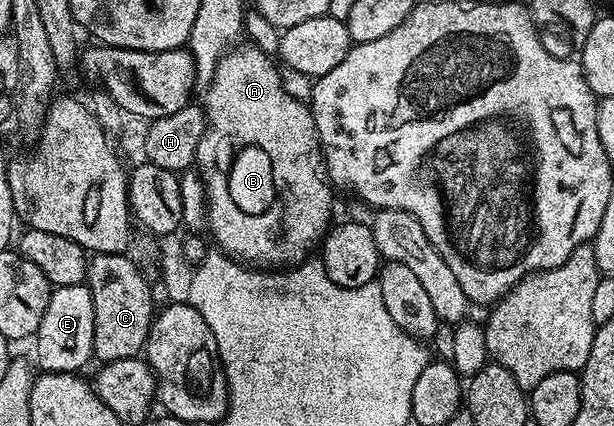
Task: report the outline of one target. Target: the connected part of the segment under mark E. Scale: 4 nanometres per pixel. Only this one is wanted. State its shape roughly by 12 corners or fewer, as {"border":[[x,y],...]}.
{"border":[[56,286],[36,335],[51,374],[94,358],[90,287]]}

